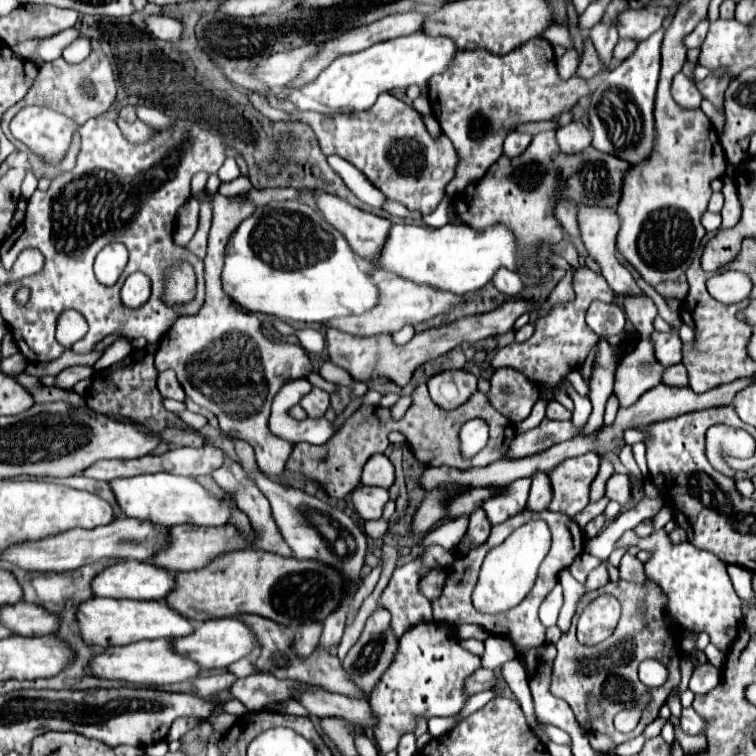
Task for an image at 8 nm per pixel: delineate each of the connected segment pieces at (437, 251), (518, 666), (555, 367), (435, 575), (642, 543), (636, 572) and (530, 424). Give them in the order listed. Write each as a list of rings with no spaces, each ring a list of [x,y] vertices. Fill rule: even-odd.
[[[394,224],[380,256],[380,262],[370,266],[370,274],[378,282],[386,278],[408,278],[420,284],[436,286],[438,290],[448,290],[454,294],[472,294],[482,290],[488,282],[494,280],[494,274],[500,268],[516,272],[524,286],[540,286],[554,270],[552,266],[552,242],[538,240],[532,248],[524,248],[514,232],[504,224],[494,224],[484,230],[472,230],[470,226],[446,224],[442,228],[428,228],[416,224]]]
[[[514,658],[510,662],[506,662],[502,666],[502,676],[506,678],[508,686],[512,688],[516,700],[520,702],[526,718],[528,718],[528,724],[530,728],[540,736],[542,742],[546,742],[548,738],[538,730],[538,724],[536,724],[536,718],[534,718],[534,706],[532,706],[532,694],[530,694],[530,688],[528,688],[528,674],[526,674],[526,668],[524,668],[524,662],[520,658]]]
[[[588,266],[574,272],[572,288],[576,294],[574,300],[554,304],[546,316],[538,318],[536,332],[532,334],[532,338],[522,342],[522,344],[512,342],[512,344],[500,348],[492,356],[490,368],[498,370],[504,366],[510,366],[510,368],[522,372],[536,386],[544,386],[544,384],[556,386],[570,370],[580,368],[584,364],[584,360],[588,358],[592,346],[600,340],[600,338],[596,338],[596,334],[592,334],[592,330],[588,330],[588,324],[584,318],[586,310],[594,300],[614,298],[614,294],[612,294],[612,288],[608,286],[608,282],[600,274],[594,274]]]
[[[434,568],[420,580],[420,592],[428,600],[434,600],[434,598],[440,596],[440,592],[444,588],[444,582],[446,582],[446,572],[440,570],[440,568]]]
[[[664,528],[645,538],[639,537],[635,531],[627,530],[615,549],[627,545],[652,552],[652,560],[646,562],[646,576],[650,576],[654,582],[660,582],[660,588],[664,590],[664,594],[668,594],[672,618],[680,622],[680,628],[692,632],[708,632],[710,642],[720,651],[727,653],[731,640],[726,636],[726,628],[740,624],[740,598],[728,578],[726,564],[712,552],[700,550],[690,542],[672,544]]]
[[[624,554],[618,570],[620,570],[620,576],[624,580],[640,582],[640,578],[644,578],[644,564],[636,556],[632,556],[632,554]]]
[[[538,400],[538,402],[536,402],[536,406],[534,406],[534,410],[532,410],[530,420],[528,420],[528,422],[522,422],[522,424],[518,426],[518,430],[520,430],[520,432],[524,432],[526,428],[528,428],[528,430],[530,430],[530,428],[536,428],[536,426],[544,420],[544,410],[546,410],[544,400]]]

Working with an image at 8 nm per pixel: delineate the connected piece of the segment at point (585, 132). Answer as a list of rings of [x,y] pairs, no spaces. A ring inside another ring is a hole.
[[[570,122],[556,130],[558,146],[564,154],[578,154],[590,146],[590,130],[582,122]]]

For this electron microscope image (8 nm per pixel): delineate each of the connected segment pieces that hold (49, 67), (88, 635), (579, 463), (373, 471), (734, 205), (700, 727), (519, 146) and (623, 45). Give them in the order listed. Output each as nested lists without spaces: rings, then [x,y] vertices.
[[[96,48],[88,60],[80,62],[80,64],[68,64],[66,60],[56,60],[56,62],[48,62],[38,70],[38,76],[32,84],[32,88],[28,90],[28,94],[16,104],[12,106],[4,118],[2,118],[2,128],[4,132],[8,130],[10,120],[24,108],[24,106],[46,106],[52,108],[64,116],[68,116],[70,120],[74,120],[78,126],[82,126],[86,120],[102,116],[110,104],[116,98],[116,82],[112,78],[112,66],[108,56]]]
[[[90,598],[78,608],[80,634],[86,644],[110,648],[154,638],[182,638],[194,632],[194,622],[172,610],[166,602],[136,602],[116,598]]]
[[[582,454],[576,458],[568,458],[548,470],[548,478],[552,482],[552,502],[548,510],[564,512],[574,518],[580,510],[584,510],[590,502],[590,484],[596,478],[600,466],[598,454]]]
[[[374,454],[364,466],[362,484],[390,488],[394,484],[394,466],[384,454]]]
[[[730,176],[724,178],[722,194],[724,194],[724,208],[722,208],[722,226],[720,226],[720,230],[734,228],[740,220],[740,202],[736,198],[736,186],[734,186],[734,180]]]
[[[684,708],[680,722],[682,722],[682,730],[692,736],[704,734],[704,730],[706,730],[706,720],[694,708]]]
[[[512,130],[504,140],[504,154],[508,154],[508,156],[522,154],[522,150],[526,150],[530,142],[532,142],[532,134]]]
[[[620,40],[618,44],[616,44],[616,48],[614,48],[614,64],[620,64],[620,62],[624,62],[634,50],[636,50],[636,46],[638,46],[638,42],[624,42],[624,40]]]

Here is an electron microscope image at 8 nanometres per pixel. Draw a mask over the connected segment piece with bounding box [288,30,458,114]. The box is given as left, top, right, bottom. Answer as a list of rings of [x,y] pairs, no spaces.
[[[420,30],[416,34],[400,36],[388,42],[378,42],[366,50],[354,54],[338,56],[314,82],[290,90],[288,100],[298,110],[314,110],[324,114],[336,112],[354,112],[354,110],[368,110],[378,94],[390,92],[394,88],[408,88],[412,84],[420,86],[424,98],[428,96],[428,80],[434,74],[442,74],[454,62],[458,48],[446,36],[430,36],[428,32]]]

